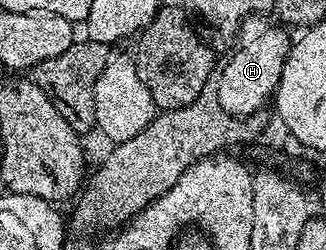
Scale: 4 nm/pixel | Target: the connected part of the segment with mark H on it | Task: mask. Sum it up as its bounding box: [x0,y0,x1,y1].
[213,16,293,118]

